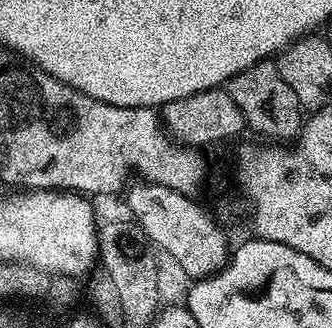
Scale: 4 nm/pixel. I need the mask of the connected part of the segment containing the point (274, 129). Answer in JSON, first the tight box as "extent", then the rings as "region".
{"extent":[226,59,302,142],"region":[[[271,59],[242,70],[242,74],[228,80],[226,87],[230,98],[234,98],[245,125],[260,135],[257,137],[268,142],[291,142],[300,135],[302,107],[297,95],[290,90]]]}

